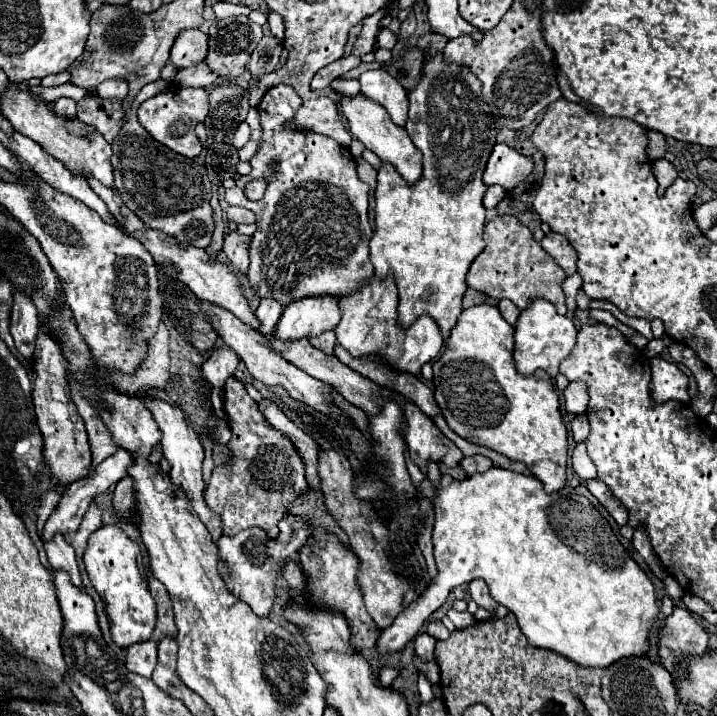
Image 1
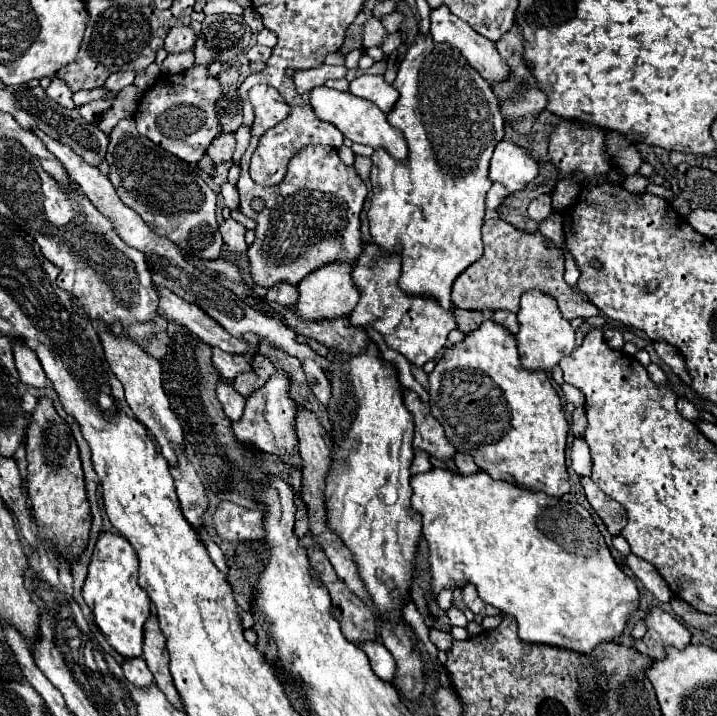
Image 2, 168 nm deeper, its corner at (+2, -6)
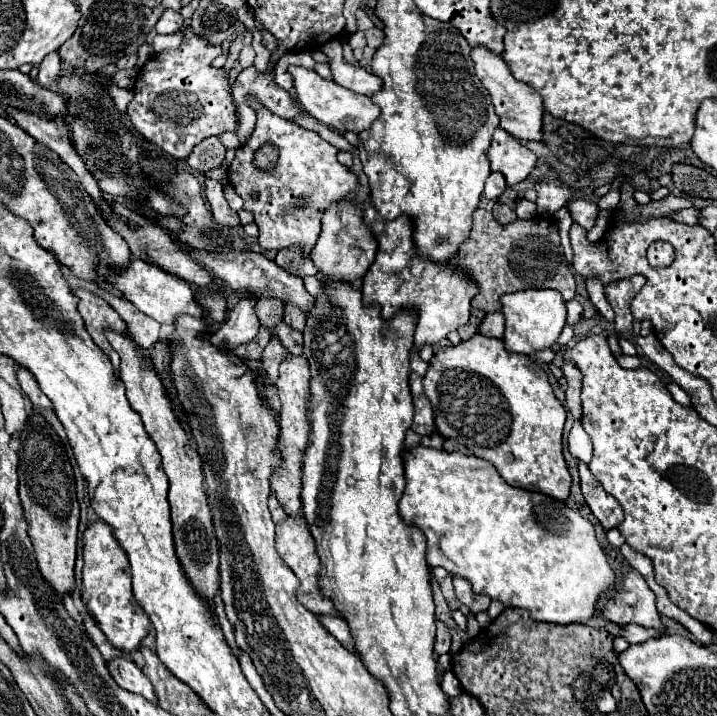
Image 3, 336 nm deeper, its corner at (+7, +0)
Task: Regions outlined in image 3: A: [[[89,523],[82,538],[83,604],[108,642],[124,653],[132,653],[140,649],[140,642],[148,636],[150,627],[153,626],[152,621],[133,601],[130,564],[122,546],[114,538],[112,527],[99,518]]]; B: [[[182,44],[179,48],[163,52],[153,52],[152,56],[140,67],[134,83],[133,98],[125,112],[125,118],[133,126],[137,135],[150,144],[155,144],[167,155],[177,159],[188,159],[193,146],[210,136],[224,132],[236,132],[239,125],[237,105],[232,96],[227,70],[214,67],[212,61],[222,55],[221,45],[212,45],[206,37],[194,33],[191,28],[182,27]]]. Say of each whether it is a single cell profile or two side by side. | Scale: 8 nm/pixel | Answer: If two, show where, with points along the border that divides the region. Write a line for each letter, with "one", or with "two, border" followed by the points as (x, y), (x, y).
A: one
B: one

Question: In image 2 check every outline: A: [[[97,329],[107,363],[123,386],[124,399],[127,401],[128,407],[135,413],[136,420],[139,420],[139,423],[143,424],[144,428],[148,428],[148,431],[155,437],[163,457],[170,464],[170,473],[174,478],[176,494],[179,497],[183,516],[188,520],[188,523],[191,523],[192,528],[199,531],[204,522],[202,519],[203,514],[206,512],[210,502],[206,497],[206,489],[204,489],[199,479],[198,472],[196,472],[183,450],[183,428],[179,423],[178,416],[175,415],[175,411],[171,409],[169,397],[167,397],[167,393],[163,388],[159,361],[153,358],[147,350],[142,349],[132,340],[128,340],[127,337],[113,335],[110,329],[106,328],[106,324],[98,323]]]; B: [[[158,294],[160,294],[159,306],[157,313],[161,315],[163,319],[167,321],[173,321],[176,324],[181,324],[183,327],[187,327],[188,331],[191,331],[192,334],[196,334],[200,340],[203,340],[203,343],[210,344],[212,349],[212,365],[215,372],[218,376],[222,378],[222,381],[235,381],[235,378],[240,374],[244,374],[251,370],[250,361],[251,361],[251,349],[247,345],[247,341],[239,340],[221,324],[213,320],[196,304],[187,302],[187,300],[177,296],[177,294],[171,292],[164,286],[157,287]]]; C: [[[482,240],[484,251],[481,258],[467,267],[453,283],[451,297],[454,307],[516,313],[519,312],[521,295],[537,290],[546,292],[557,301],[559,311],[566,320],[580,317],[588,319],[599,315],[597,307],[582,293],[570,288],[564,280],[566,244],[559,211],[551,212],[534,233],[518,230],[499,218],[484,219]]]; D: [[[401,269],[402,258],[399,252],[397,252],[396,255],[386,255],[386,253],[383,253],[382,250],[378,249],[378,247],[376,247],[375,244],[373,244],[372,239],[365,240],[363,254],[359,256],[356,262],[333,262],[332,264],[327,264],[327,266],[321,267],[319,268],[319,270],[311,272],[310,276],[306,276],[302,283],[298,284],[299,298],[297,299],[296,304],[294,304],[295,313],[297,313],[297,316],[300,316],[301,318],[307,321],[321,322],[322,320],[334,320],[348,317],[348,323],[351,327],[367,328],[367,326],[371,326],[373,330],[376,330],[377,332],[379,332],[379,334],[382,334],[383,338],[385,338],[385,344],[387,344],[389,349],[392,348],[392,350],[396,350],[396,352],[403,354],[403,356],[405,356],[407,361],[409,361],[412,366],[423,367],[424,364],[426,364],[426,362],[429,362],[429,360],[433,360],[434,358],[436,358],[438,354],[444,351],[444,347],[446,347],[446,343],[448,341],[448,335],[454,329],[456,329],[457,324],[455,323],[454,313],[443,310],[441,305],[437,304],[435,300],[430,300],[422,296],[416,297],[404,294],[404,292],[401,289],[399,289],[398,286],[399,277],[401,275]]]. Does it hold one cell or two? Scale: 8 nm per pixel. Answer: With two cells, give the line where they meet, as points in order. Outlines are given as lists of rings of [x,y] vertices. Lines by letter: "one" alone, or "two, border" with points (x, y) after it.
A: two, border (182, 450), (180, 448), (177, 450), (177, 463), (170, 467)
B: two, border (213, 348), (232, 353), (250, 356)
C: two, border (538, 231), (550, 243), (564, 254)
D: two, border (354, 263), (350, 275), (359, 296), (348, 316)

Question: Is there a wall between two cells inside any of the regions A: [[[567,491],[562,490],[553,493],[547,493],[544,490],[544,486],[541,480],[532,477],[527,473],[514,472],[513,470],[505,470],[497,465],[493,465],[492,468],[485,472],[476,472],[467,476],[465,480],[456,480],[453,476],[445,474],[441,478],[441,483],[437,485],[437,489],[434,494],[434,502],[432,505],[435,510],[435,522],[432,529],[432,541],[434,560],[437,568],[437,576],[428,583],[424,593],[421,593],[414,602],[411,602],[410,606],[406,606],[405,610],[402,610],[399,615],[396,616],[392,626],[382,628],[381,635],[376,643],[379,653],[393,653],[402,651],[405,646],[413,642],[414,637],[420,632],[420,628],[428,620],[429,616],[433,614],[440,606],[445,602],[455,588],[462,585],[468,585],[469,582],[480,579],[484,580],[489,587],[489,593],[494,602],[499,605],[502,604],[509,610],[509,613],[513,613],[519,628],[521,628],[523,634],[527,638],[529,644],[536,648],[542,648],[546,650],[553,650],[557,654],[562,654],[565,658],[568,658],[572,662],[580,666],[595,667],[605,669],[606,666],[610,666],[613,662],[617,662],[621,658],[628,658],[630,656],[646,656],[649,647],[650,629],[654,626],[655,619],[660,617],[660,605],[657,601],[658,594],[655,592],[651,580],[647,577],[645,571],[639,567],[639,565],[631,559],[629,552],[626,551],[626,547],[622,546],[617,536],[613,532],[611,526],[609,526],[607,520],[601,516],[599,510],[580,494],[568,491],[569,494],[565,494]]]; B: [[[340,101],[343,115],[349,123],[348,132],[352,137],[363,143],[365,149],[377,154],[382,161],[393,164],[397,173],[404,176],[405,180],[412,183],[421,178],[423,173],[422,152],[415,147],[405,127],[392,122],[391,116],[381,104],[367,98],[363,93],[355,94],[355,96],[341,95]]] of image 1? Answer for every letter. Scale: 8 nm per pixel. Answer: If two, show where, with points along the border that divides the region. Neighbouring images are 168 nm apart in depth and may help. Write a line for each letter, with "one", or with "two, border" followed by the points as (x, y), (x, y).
A: one
B: one

